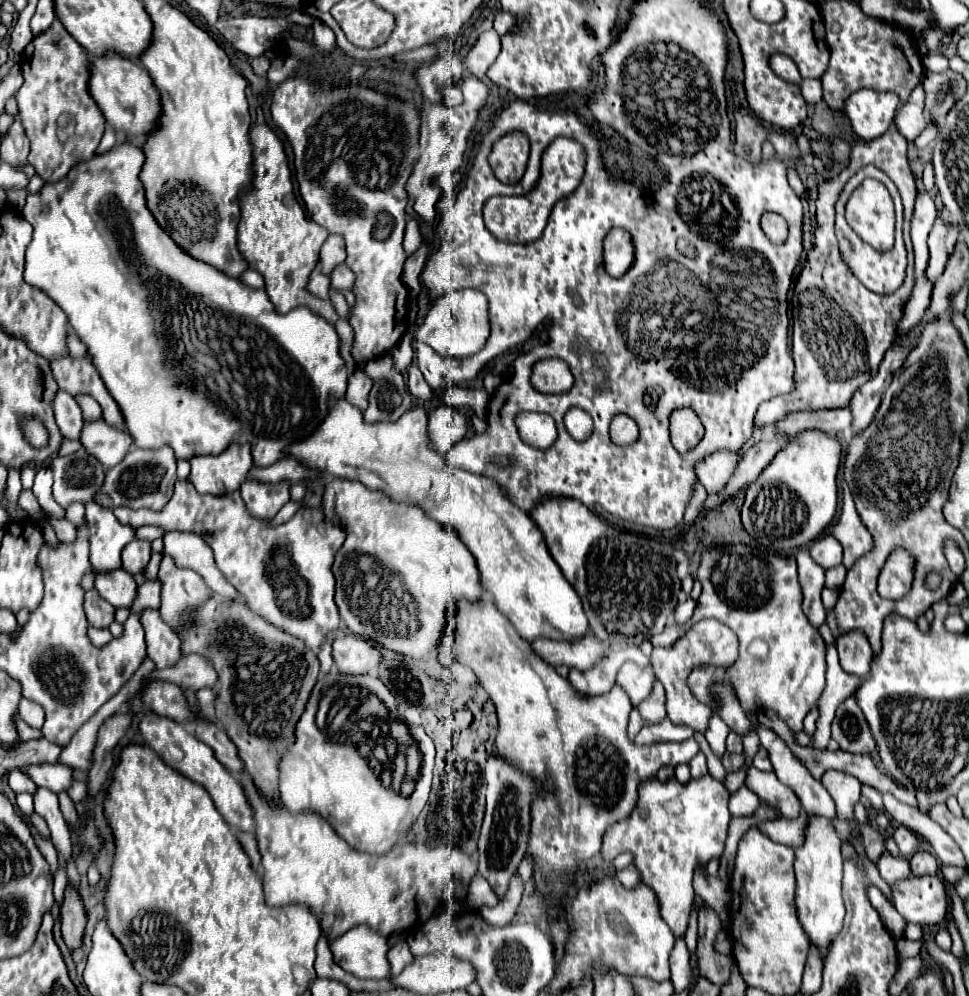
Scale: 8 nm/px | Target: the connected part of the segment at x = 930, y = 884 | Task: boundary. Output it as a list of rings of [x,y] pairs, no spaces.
[[[939,876],[903,878],[891,884],[895,910],[913,924],[937,924],[947,916],[947,894]]]

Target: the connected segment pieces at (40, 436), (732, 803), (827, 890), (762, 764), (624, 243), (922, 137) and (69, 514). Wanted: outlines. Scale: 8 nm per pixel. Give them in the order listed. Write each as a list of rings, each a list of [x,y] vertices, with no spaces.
[[[25,420],[23,422],[23,430],[25,430],[25,436],[27,440],[37,446],[37,448],[43,448],[47,444],[47,430],[41,426],[39,420]]]
[[[743,785],[735,794],[730,796],[728,807],[731,816],[735,818],[735,816],[751,816],[751,814],[755,814],[759,804],[761,804],[759,798]]]
[[[809,816],[805,826],[805,840],[801,846],[795,846],[795,878],[797,878],[797,916],[803,924],[809,940],[819,946],[821,952],[827,950],[833,934],[841,930],[841,922],[845,916],[845,906],[841,898],[841,874],[843,874],[843,852],[841,852],[841,838],[833,828],[833,822],[825,816]]]
[[[759,746],[759,750],[757,750],[757,754],[753,758],[753,766],[761,772],[771,772],[773,770],[771,762],[769,762],[769,756],[767,756],[767,750],[763,746]]]
[[[615,228],[607,234],[603,242],[603,258],[605,270],[613,278],[621,278],[635,262],[635,244],[629,230]]]
[[[927,124],[927,128],[917,136],[917,140],[913,142],[917,148],[925,148],[929,142],[933,142],[935,140],[935,134],[937,134],[937,126],[933,126],[933,124]]]
[[[73,502],[73,504],[65,510],[65,518],[67,518],[69,522],[73,522],[75,526],[79,526],[79,524],[83,522],[83,516],[85,516],[85,508],[83,508],[83,504],[79,504],[79,502]]]

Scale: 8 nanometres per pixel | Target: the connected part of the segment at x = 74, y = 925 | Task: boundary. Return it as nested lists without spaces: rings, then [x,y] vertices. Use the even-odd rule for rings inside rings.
[[[69,884],[65,888],[65,898],[59,906],[61,912],[61,934],[63,942],[71,952],[77,952],[83,946],[83,934],[87,926],[87,912],[79,890]]]

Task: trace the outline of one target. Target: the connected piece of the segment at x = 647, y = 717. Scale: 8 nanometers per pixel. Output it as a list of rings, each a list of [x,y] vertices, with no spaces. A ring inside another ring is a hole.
[[[656,680],[651,694],[637,707],[645,722],[661,722],[666,718],[665,690],[662,684]]]

